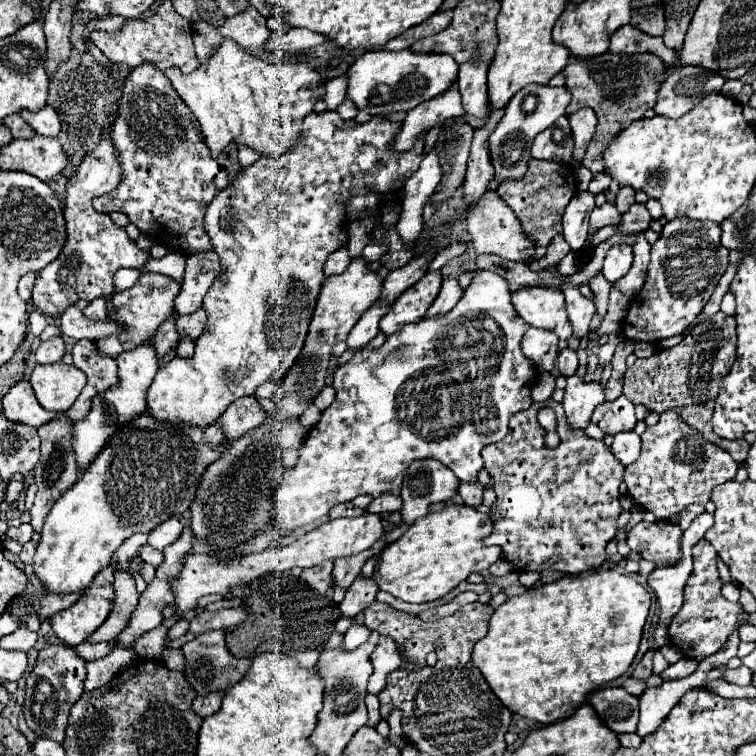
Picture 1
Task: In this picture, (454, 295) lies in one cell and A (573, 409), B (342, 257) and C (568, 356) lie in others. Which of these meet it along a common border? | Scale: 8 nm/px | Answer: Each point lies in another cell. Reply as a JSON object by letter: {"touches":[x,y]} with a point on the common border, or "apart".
{"A":"apart","B":"apart","C":"apart"}

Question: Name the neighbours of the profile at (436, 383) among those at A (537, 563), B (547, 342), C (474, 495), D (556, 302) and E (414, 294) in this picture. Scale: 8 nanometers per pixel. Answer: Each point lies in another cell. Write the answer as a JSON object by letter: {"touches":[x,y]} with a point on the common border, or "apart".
{"A":{"touches":[505,434]},"B":{"touches":[525,354]},"C":{"touches":[469,482]},"D":{"touches":[516,310]},"E":{"touches":[404,326]}}

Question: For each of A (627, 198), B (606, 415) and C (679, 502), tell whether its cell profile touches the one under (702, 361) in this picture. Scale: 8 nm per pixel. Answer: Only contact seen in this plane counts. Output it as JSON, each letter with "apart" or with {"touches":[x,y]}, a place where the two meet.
{"A":"apart","B":{"touches":[628,399]},"C":{"touches":[667,409]}}

